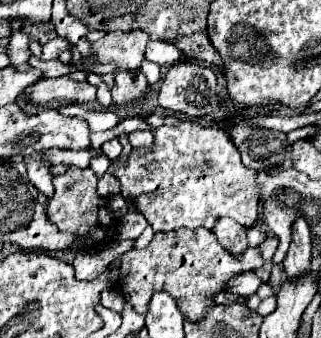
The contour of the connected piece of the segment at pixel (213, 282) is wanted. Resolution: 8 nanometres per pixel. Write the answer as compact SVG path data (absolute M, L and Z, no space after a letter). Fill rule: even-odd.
M178 228L170 232L156 232L150 244L142 250L130 248L128 252L120 254L118 288L126 302L130 302L132 308L142 316L148 314L148 304L154 292L168 292L176 300L184 318L190 322L200 322L208 310L216 306L214 296L226 290L230 278L246 270L258 270L260 266L262 258L254 248L248 248L240 256L234 256L220 246L210 230Z

